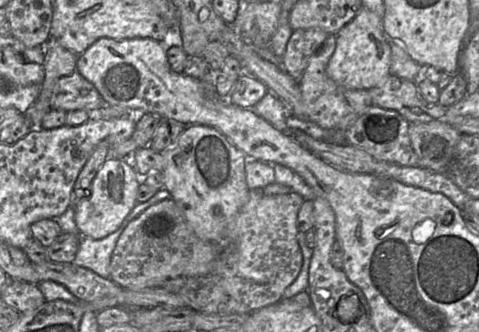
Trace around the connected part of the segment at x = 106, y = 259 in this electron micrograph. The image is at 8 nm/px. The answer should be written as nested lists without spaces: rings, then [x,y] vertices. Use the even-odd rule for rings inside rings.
[[[149,200],[142,204],[138,203],[124,219],[120,227],[102,239],[96,240],[82,237],[73,263],[79,267],[87,268],[103,278],[109,279],[110,261],[118,238],[126,226],[149,207],[151,207]]]

